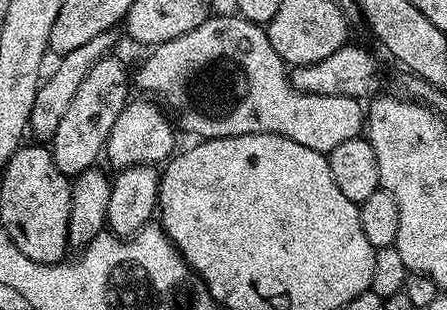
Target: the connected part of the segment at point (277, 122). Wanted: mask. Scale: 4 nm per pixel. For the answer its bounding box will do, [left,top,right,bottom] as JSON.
[138,16,364,155]

